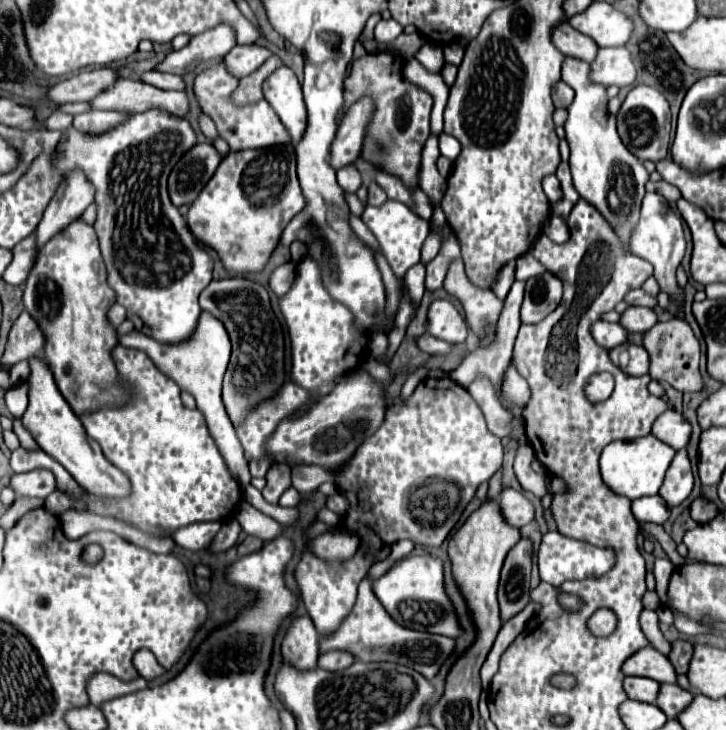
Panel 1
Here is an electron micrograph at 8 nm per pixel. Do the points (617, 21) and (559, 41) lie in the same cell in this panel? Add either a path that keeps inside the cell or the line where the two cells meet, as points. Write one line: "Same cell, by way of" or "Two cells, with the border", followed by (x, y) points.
Two cells, with the border (567, 21), (572, 28), (595, 40), (599, 47)

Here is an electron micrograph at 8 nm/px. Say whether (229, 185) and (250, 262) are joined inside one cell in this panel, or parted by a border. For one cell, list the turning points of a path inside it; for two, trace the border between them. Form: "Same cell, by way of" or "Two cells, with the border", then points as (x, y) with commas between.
Same cell, by way of (250, 224)

